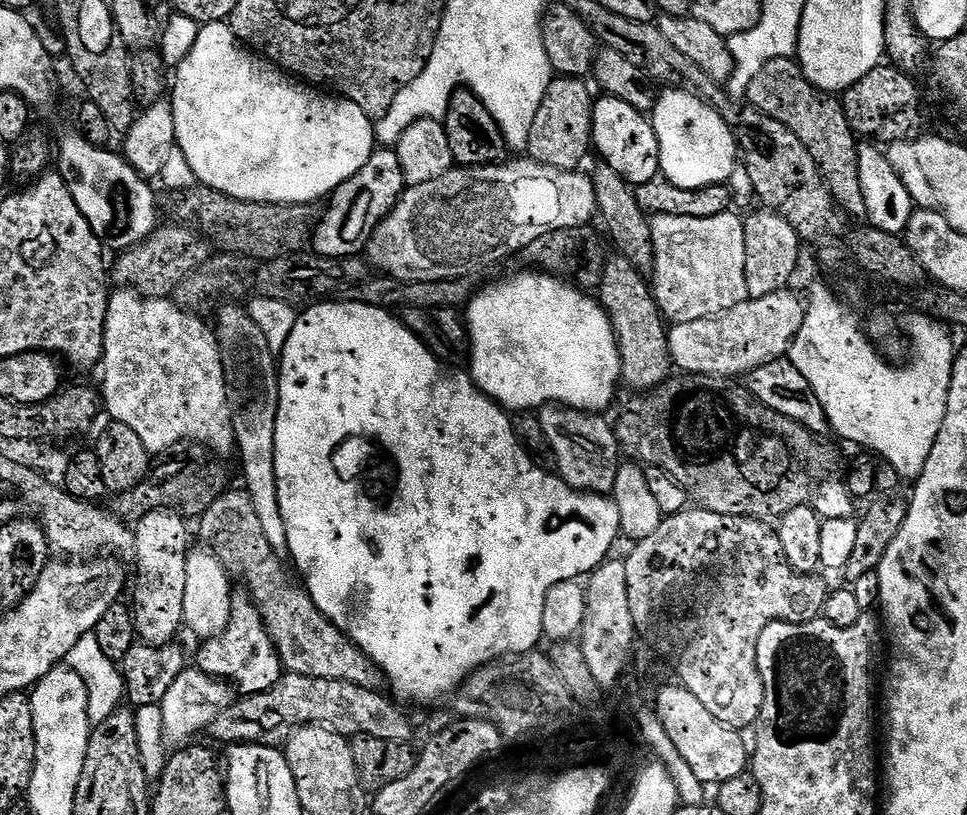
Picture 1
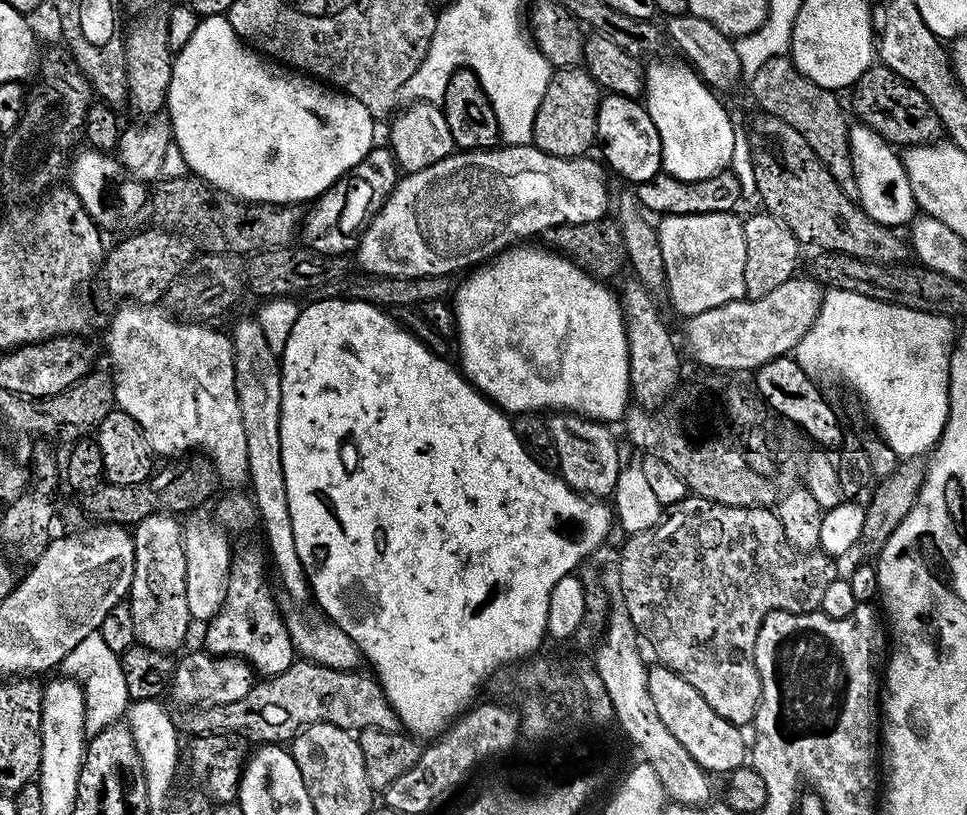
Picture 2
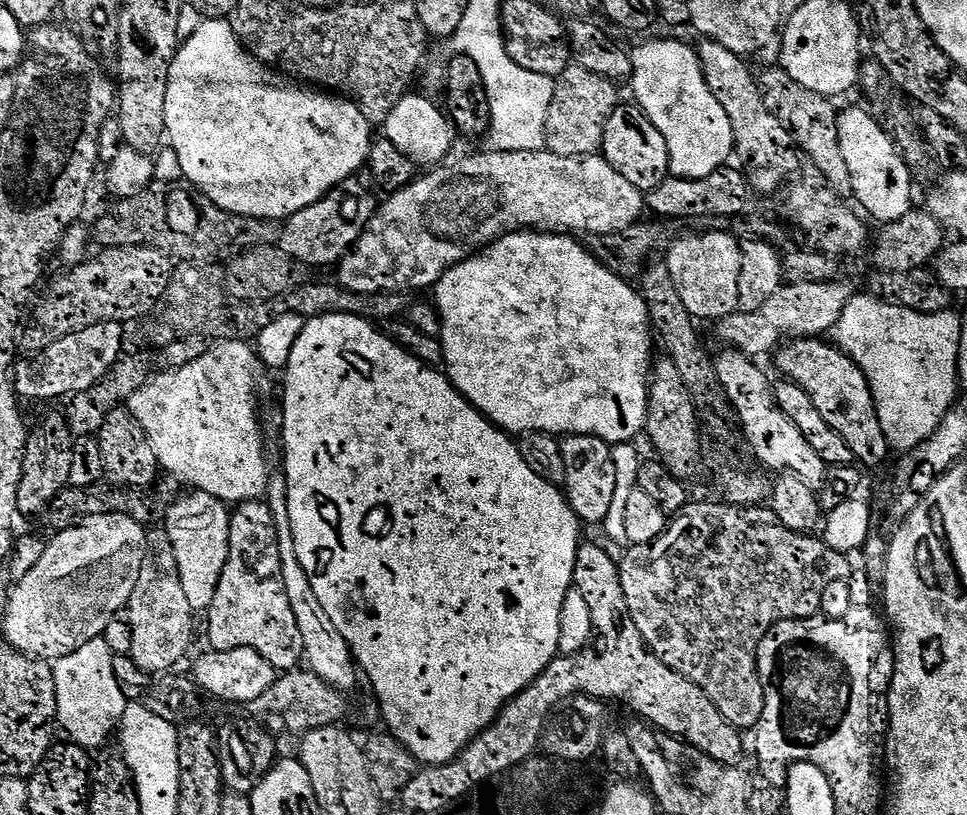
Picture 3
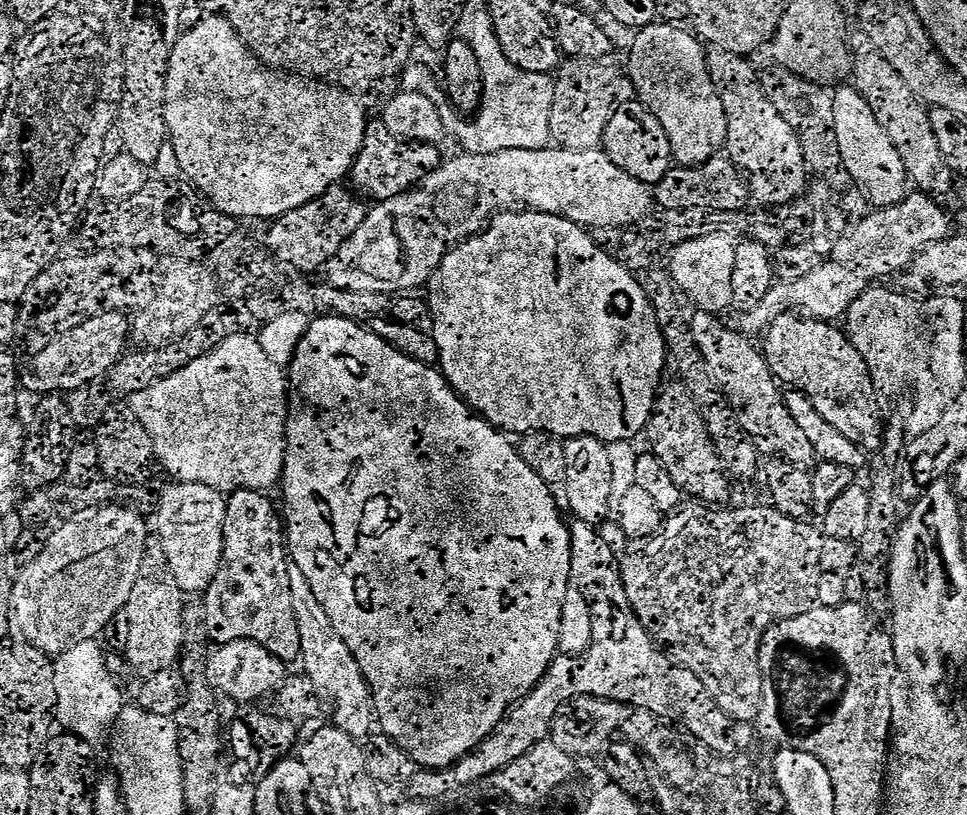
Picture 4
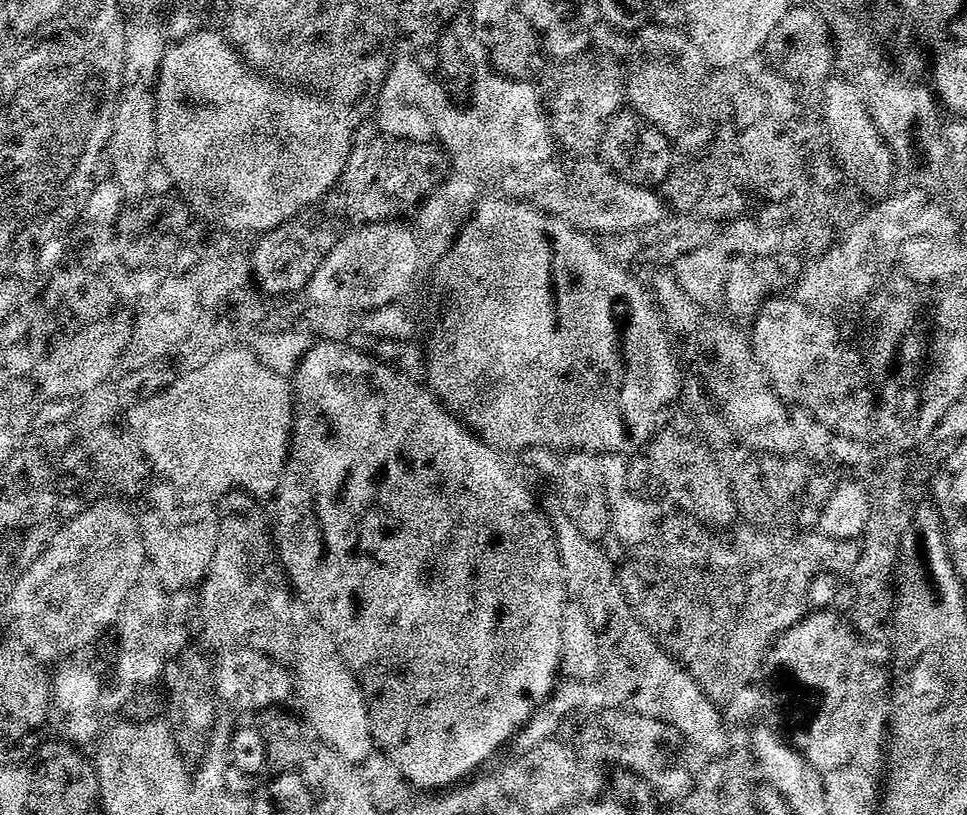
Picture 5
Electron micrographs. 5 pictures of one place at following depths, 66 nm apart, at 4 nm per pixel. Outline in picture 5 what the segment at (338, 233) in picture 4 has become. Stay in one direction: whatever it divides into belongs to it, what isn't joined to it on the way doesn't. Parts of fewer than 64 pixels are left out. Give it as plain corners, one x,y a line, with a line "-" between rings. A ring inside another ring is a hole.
304,218
287,220
257,239
252,250
252,264
269,292
307,289
308,283
314,278
312,270
318,270
318,266
322,266
322,262
332,253
337,239
337,233
332,233
328,228
315,228
314,225
307,224

